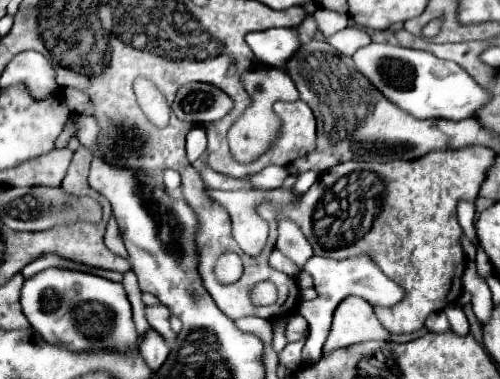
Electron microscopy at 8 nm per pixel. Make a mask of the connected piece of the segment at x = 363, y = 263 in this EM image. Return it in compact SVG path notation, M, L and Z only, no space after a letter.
M366 253L364 255L356 255L356 257L348 257L348 259L328 259L328 257L310 257L308 263L304 265L304 271L308 271L314 279L314 289L318 291L318 297L312 301L302 301L300 303L300 311L304 315L304 319L310 325L308 331L308 341L306 347L302 349L302 359L304 363L314 363L320 359L322 355L322 345L326 341L330 323L332 323L332 313L336 309L336 305L346 299L348 295L358 295L362 299L366 299L372 305L384 305L390 307L394 303L398 303L404 297L404 291L390 281L380 267L374 263L374 259L370 259Z

